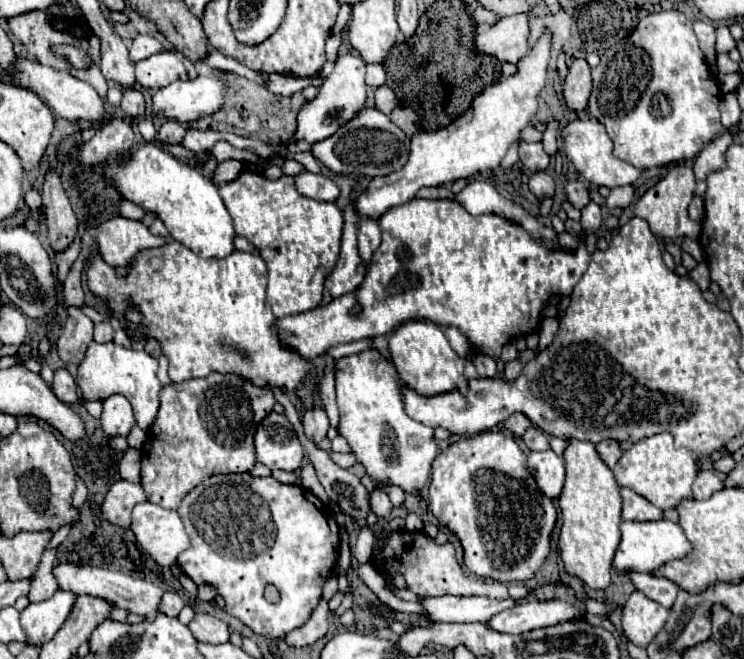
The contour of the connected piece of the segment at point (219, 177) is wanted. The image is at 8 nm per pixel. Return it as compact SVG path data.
M231 158L231 160L219 162L211 174L211 182L217 186L221 186L221 182L233 182L233 178L237 178L237 174L241 174L241 170L243 170L243 164L239 164L239 160Z

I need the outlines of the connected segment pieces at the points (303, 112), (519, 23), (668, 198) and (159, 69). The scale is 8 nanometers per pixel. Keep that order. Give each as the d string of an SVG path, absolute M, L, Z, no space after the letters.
M345 54L337 56L333 72L321 82L319 94L313 100L307 100L297 114L297 130L291 136L293 142L309 142L315 144L333 136L343 124L347 124L363 106L367 98L367 84L365 84L365 62L359 54Z
M517 14L511 18L501 18L489 30L479 32L475 44L479 44L479 48L487 48L487 52L497 56L501 62L517 64L529 48L527 36L529 36L527 16Z
M679 164L673 166L653 188L649 188L635 204L635 214L645 218L649 222L649 228L653 234L661 238L677 238L677 236L695 236L697 224L687 216L687 206L695 196L697 180L693 174L693 168Z
M173 50L153 54L145 60L139 60L135 66L137 66L135 68L137 82L143 88L163 88L177 78L181 78L181 80L187 78L187 72L183 66L183 56Z

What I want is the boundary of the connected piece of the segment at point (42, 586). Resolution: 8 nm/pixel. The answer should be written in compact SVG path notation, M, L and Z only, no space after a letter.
M47 550L39 562L39 568L33 576L33 582L31 582L31 590L29 590L29 600L31 602L41 602L41 600L47 600L51 598L59 586L57 586L57 580L53 578L53 562L55 562L55 550Z

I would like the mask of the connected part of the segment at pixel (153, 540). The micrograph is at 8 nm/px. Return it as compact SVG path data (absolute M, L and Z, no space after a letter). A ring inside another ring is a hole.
M141 502L133 508L131 530L159 566L173 566L177 556L189 548L189 536L179 514L153 502Z

